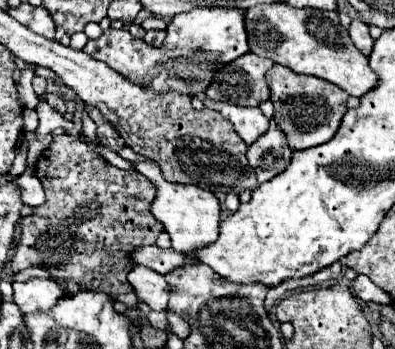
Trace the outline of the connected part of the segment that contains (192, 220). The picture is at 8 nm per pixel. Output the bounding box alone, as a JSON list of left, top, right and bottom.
[134,162,220,254]

